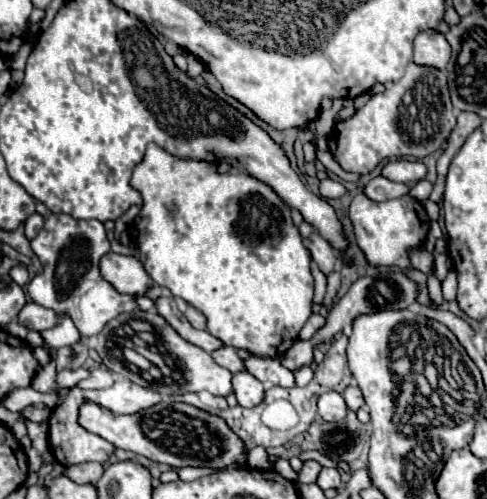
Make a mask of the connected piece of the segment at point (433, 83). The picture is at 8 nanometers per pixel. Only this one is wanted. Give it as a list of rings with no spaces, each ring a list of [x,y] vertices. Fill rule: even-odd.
[[[410,63],[406,69],[406,75],[396,85],[386,89],[384,93],[372,95],[370,101],[360,111],[356,111],[350,119],[334,125],[334,131],[332,131],[334,147],[330,153],[334,155],[334,159],[340,163],[340,167],[344,171],[370,173],[384,159],[392,159],[392,157],[424,159],[424,157],[436,153],[446,143],[454,125],[456,125],[456,117],[452,111],[452,103],[450,103],[446,71],[440,71],[434,67],[418,67],[418,65]]]

